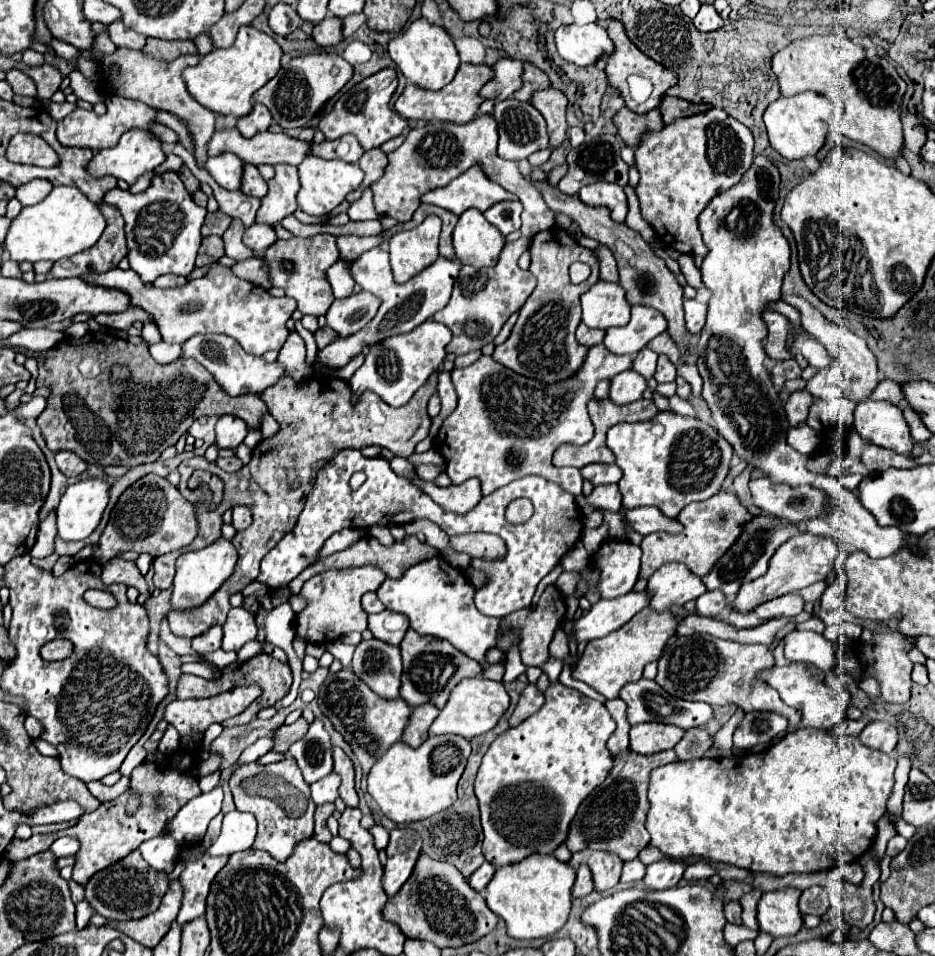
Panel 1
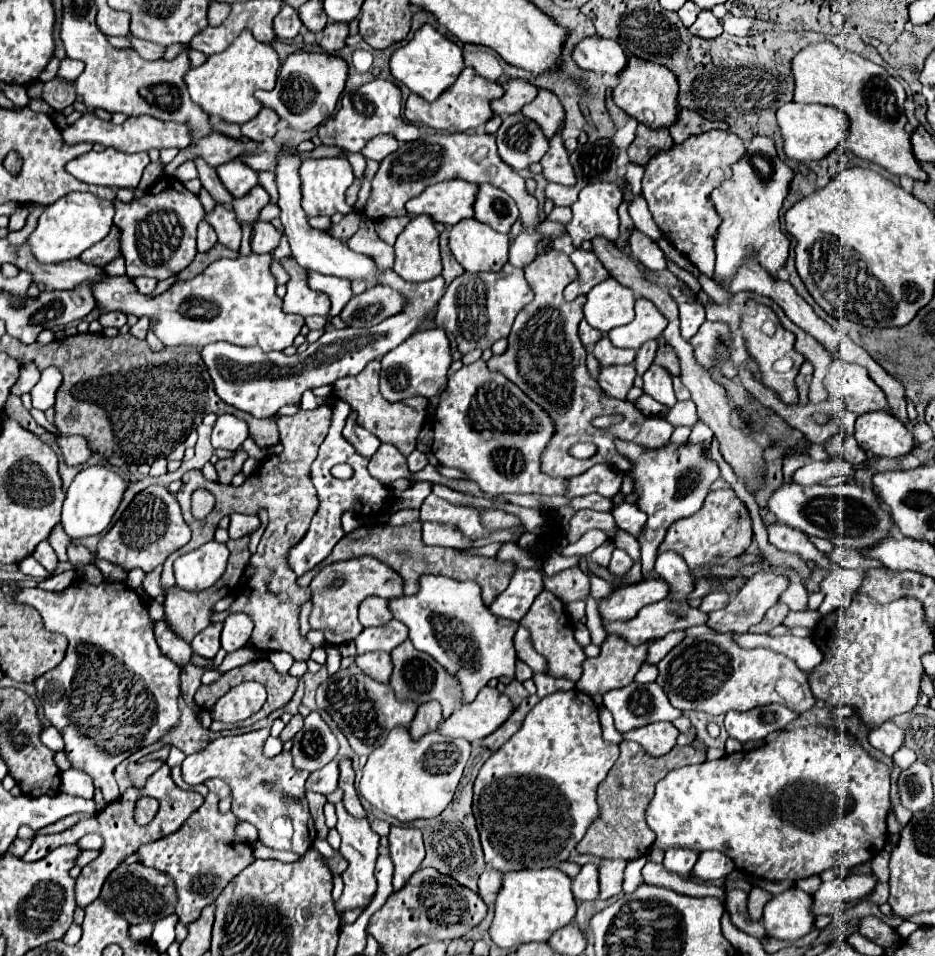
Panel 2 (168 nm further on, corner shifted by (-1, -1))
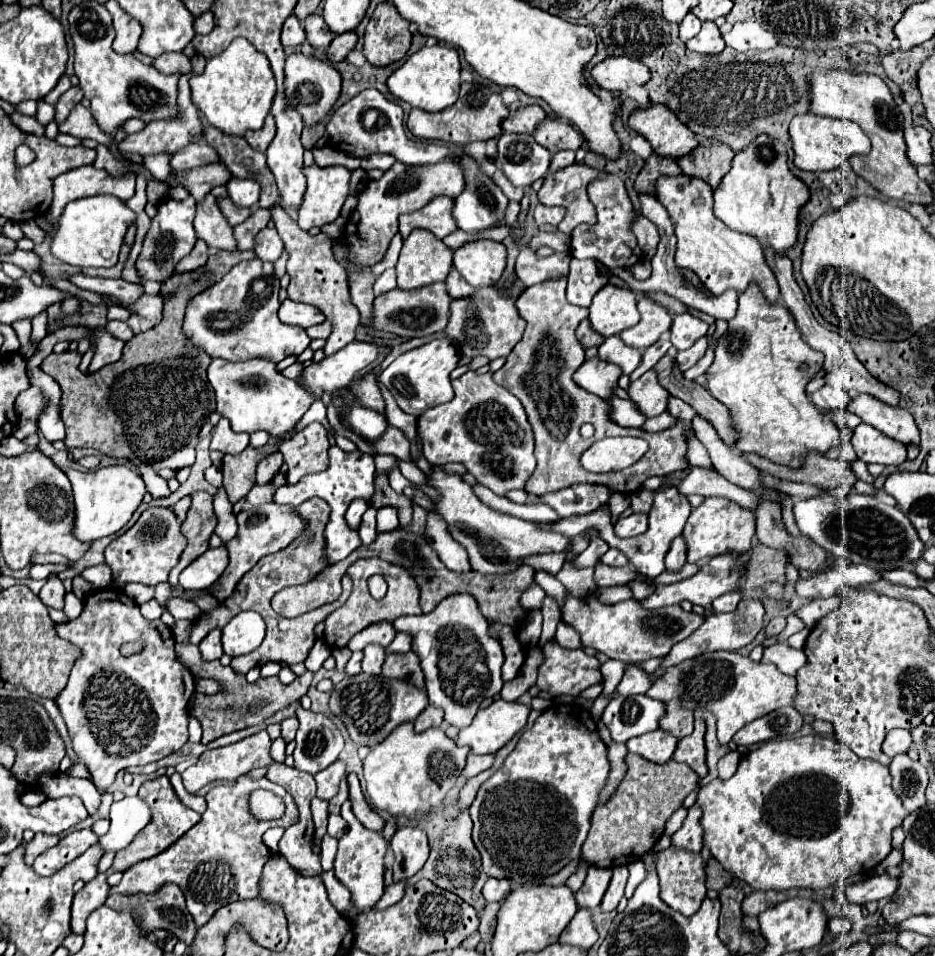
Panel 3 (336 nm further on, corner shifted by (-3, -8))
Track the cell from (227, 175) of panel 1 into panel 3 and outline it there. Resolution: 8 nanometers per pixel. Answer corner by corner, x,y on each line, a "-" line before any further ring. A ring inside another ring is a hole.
232,179
228,181
228,193
230,199
240,207
254,207
258,203
260,185
254,179

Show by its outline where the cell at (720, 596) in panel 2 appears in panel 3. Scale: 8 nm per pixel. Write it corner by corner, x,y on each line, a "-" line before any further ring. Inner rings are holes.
730,591
730,593
724,593
722,597
716,597
712,607
714,607
714,613
730,613
738,607
742,599
742,593
740,591

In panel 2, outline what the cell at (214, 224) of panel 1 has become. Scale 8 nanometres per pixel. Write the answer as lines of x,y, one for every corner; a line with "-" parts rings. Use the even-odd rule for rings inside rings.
200,222
198,224
198,252
206,252
216,244
216,232
212,230
212,226
208,226
208,222

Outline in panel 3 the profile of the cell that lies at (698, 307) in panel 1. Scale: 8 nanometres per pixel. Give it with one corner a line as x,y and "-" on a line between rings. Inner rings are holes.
682,313
682,315
676,315
672,321
670,341
678,351
688,349
690,345
694,345
694,341
704,337
706,331
708,331
708,325
704,321
700,321
690,313

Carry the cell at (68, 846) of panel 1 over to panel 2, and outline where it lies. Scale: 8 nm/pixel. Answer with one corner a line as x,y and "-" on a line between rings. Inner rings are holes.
88,834
88,836
80,838
80,842
76,842
76,846
80,850
100,850
102,848
102,838
98,834

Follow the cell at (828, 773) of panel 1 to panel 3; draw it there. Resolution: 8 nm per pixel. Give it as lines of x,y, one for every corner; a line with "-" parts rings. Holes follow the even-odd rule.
818,735
794,738
776,737
762,743
758,749
750,751
748,755
744,755
738,763
736,773
728,781
714,779
710,785
700,787
696,805
700,805
704,811
702,821
700,821
704,827
704,845
712,851
712,857
726,871
730,871
736,879
748,883
752,889
760,889
760,891
770,891
770,889
786,891
786,889
794,889
794,887
828,889
828,887
832,887
834,881
842,881
842,879
848,879
852,875
858,875
858,873
864,873
864,871
876,867
892,851
892,845
890,845
892,831
902,825
902,821
906,817
906,809
904,809
900,797
892,791
890,783
892,783
892,777
884,765
870,761
870,759
860,761
860,757
854,751
850,751
846,745
842,745
838,739
832,739
832,737
822,739

